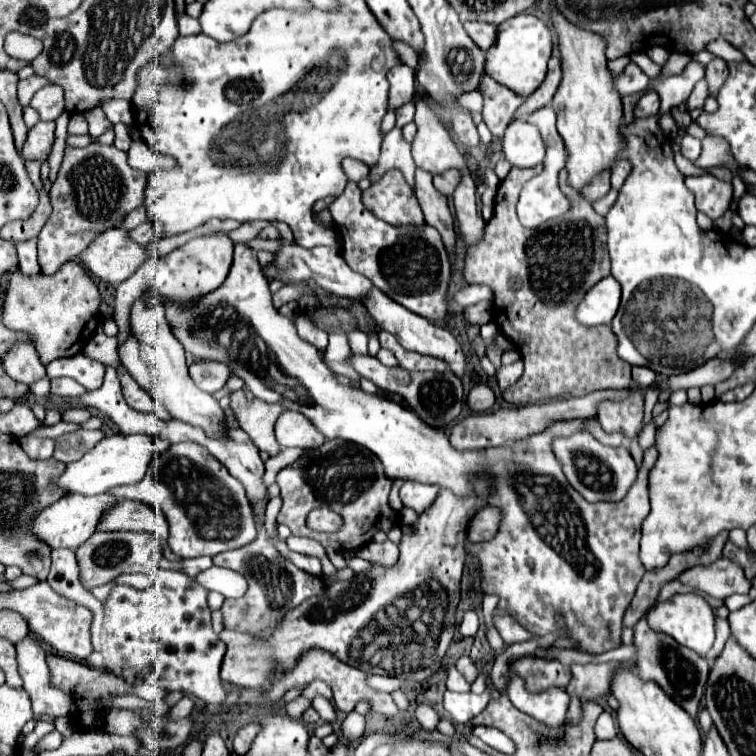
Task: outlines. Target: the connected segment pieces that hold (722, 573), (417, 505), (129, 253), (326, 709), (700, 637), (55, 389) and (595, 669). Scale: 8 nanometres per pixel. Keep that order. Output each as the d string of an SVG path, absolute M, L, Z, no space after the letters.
M719 558L711 566L693 566L677 576L683 586L725 600L733 594L747 594L751 582L745 578L741 566L729 558Z
M405 480L401 486L403 506L413 508L417 514L421 514L421 510L427 510L433 504L433 498L437 498L437 490L439 486Z
M113 228L97 236L93 244L81 254L83 266L113 286L121 284L125 278L133 276L135 270L151 258L149 246L141 246L129 238L129 230Z
M315 696L315 698L313 698L313 708L319 712L319 716L321 716L325 722L333 722L333 720L337 718L331 700L327 700L325 696Z
M677 594L677 598L671 598L669 602L661 602L661 606L651 606L649 612L649 624L653 624L655 630L661 630L669 636L673 636L681 646L691 648L701 658L707 656L715 642L715 614L711 606L697 594Z
M51 378L51 394L57 396L83 396L85 388L71 378Z
M609 662L609 664L573 664L573 678L571 678L571 686L569 692L577 692L577 698L581 700L597 700L603 698L605 694L609 694L609 674L613 670L613 666L623 664L633 668L633 662Z

